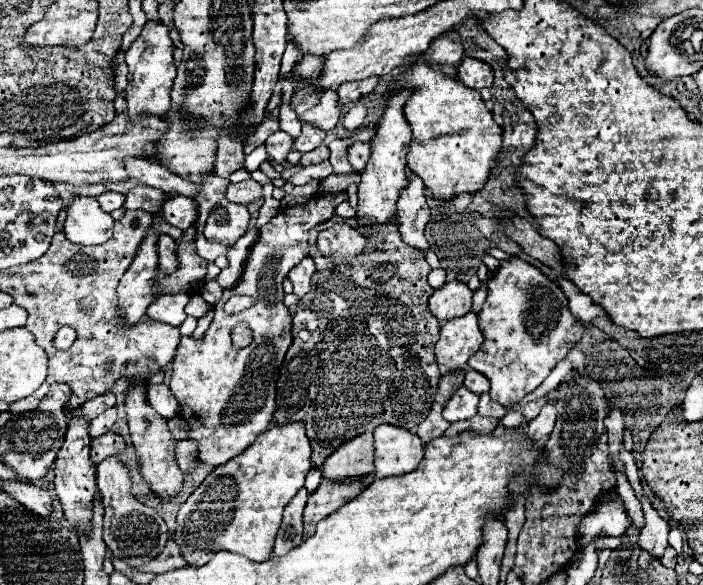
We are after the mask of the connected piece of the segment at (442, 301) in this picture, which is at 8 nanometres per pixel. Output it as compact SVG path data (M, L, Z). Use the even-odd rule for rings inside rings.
M453 280L433 292L429 298L429 308L437 320L451 320L465 316L471 310L471 298L473 292L467 288L467 284Z

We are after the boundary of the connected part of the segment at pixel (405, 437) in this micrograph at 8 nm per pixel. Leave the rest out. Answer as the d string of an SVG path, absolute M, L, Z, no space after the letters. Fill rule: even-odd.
M391 424L375 430L375 478L409 474L421 460L423 444L409 430Z

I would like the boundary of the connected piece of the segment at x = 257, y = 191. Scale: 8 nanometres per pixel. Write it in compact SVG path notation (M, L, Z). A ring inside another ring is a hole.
M247 178L247 180L239 182L239 184L229 184L225 198L229 198L235 204L245 204L247 206L253 200L257 200L261 194L263 194L261 184L257 184L253 178Z

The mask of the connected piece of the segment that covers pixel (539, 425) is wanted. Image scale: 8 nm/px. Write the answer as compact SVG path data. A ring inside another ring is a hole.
M549 398L547 404L541 408L539 416L529 422L529 426L527 426L529 438L535 440L535 442L545 440L551 434L551 430L555 426L555 420L557 420L557 410L555 410L555 404L553 404L553 398Z

